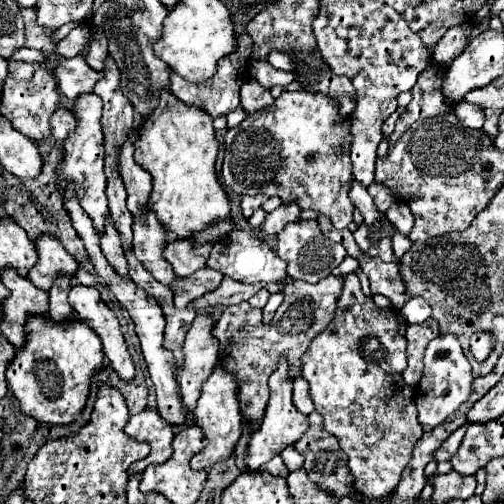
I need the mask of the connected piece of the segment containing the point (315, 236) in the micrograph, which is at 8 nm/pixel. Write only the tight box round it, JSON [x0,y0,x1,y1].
[276,221,346,283]

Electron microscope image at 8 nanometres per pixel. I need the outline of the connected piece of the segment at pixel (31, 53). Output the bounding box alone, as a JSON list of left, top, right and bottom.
[12,47,46,63]

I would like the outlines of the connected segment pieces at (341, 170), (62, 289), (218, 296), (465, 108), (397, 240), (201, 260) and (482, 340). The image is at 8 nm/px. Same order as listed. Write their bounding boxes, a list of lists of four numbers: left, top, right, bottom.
[[224,91,354,229],[50,277,76,321],[192,277,284,311],[454,101,484,129],[392,231,412,259],[164,241,210,277],[470,331,494,363]]

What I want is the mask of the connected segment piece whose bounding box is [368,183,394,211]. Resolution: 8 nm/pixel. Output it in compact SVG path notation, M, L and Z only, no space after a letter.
M374 183L372 187L368 187L368 193L372 195L372 199L376 201L376 207L380 209L380 211L386 211L388 209L388 205L392 205L392 193L388 193L388 189L384 189L382 185L378 185L378 183Z

